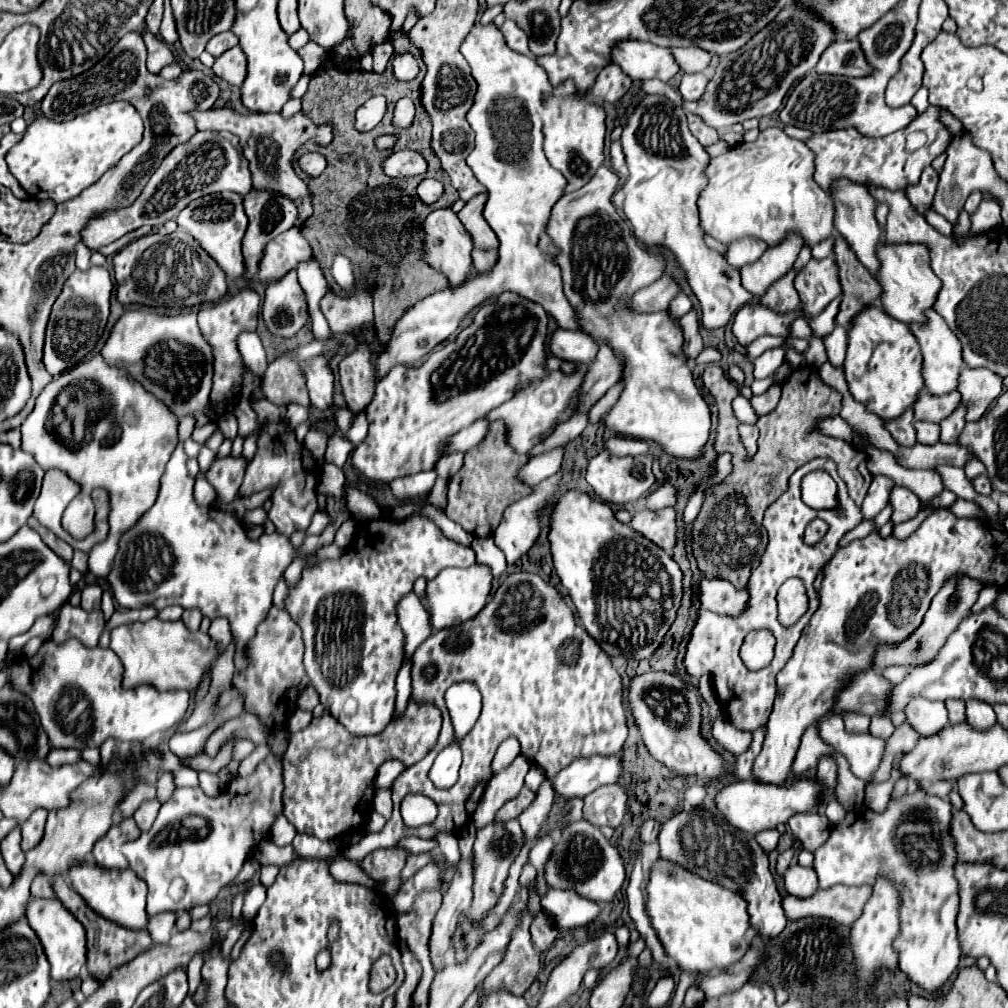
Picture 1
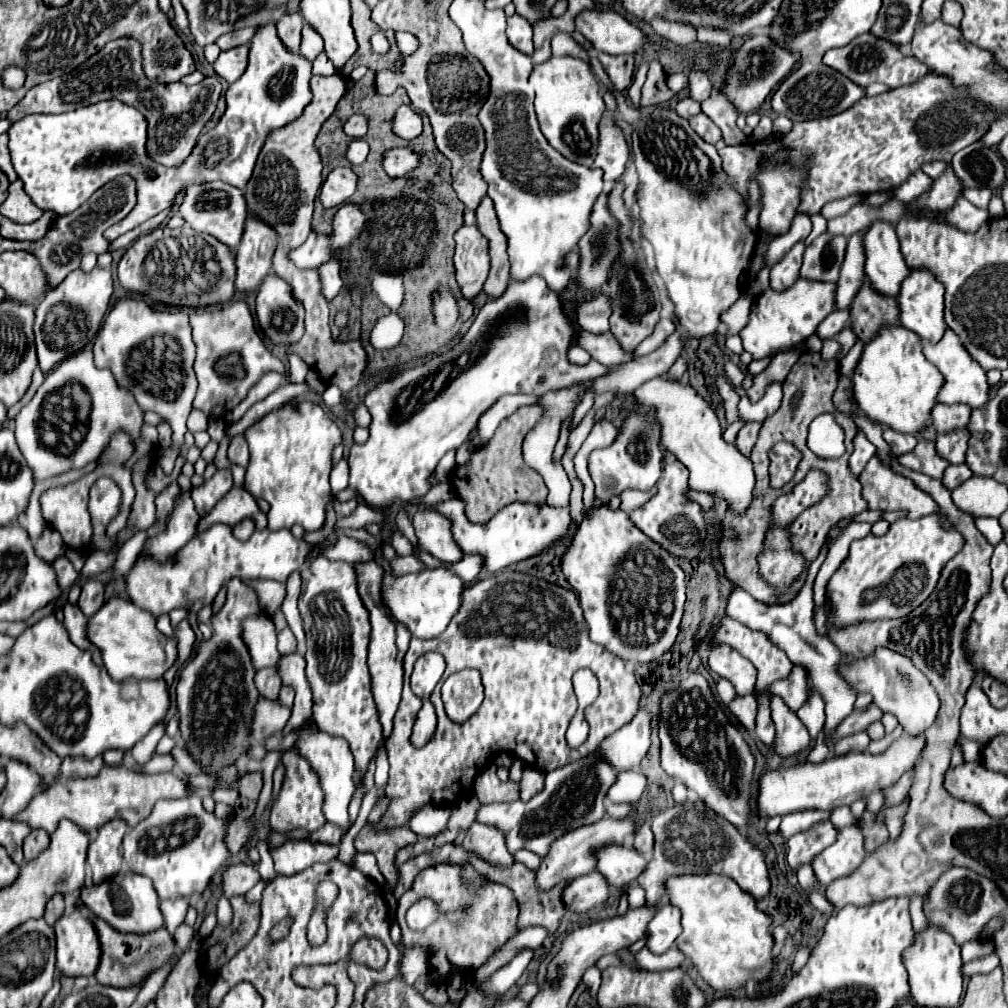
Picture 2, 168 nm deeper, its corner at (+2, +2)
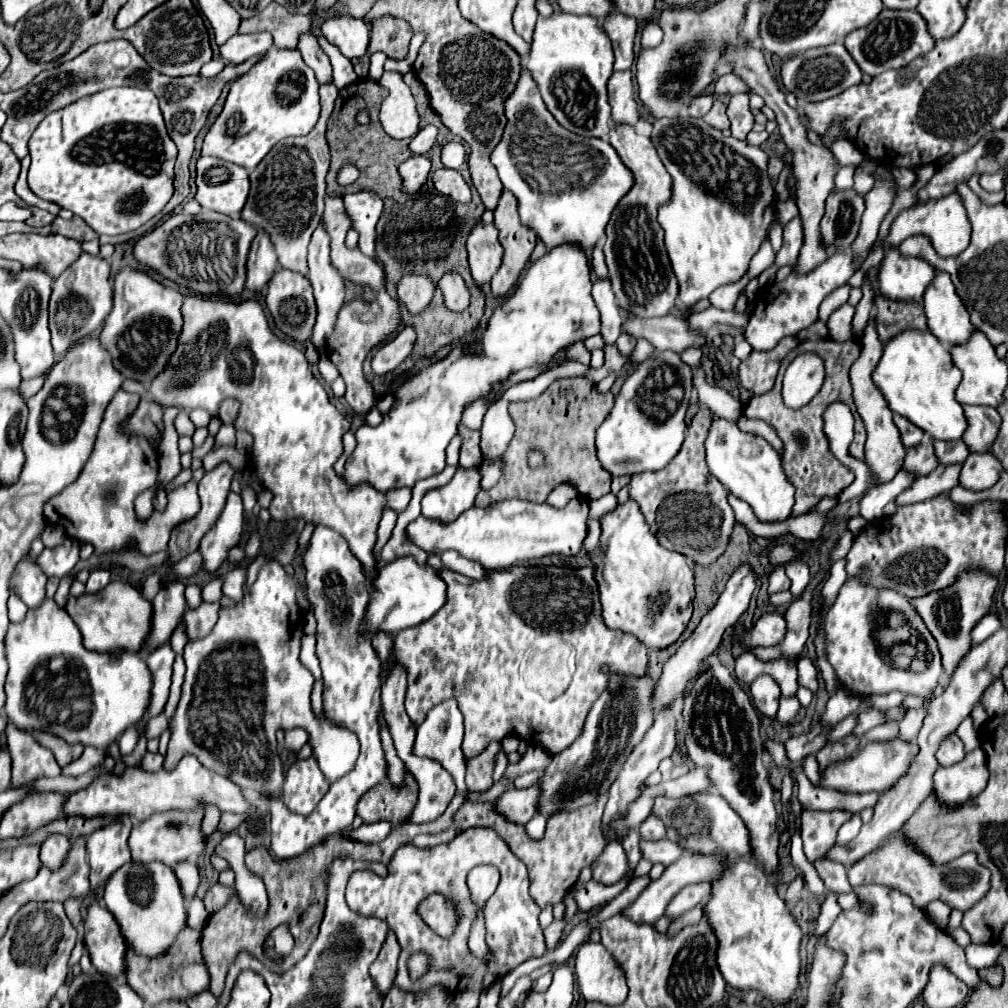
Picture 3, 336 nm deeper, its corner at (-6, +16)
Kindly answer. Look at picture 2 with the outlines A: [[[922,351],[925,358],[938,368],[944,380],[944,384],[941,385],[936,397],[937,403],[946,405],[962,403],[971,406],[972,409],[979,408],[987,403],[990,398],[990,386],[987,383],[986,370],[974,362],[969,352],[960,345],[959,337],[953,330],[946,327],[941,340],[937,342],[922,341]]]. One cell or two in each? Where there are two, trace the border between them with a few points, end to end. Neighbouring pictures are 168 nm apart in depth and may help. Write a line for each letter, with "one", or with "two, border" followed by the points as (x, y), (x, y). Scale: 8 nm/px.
A: one

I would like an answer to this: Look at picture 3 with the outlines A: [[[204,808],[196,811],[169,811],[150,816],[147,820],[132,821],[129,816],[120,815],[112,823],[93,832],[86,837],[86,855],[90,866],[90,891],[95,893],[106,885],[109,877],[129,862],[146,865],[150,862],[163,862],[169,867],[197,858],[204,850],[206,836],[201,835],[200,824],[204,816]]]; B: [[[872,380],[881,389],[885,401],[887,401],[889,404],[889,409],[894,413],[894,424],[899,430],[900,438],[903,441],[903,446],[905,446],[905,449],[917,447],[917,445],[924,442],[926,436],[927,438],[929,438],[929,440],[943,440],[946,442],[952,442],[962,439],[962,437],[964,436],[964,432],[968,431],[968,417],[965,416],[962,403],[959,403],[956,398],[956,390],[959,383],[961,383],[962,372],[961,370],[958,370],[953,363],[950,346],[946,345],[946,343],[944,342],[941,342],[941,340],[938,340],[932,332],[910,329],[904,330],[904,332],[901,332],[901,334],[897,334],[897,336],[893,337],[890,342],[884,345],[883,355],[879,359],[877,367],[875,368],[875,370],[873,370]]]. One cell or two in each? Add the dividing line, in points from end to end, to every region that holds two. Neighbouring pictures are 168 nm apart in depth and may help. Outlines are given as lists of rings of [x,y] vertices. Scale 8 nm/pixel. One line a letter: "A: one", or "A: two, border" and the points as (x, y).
A: two, border (133, 822), (127, 838), (127, 846), (132, 860)
B: two, border (894, 413), (903, 415), (914, 423), (925, 436)

